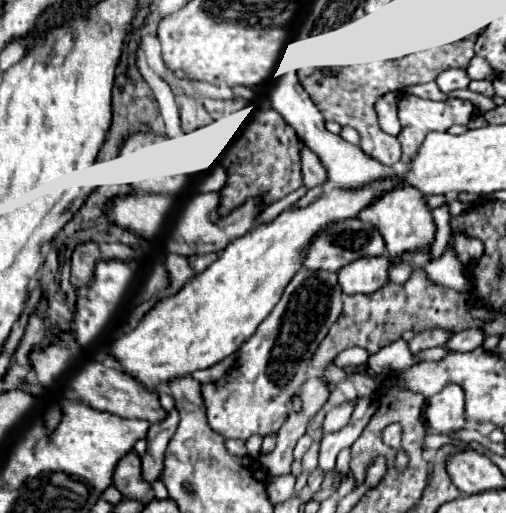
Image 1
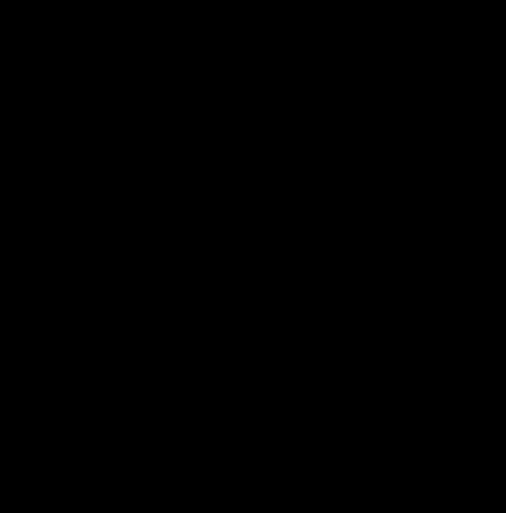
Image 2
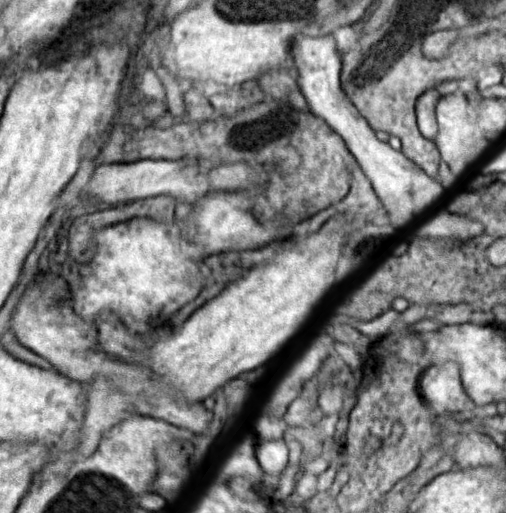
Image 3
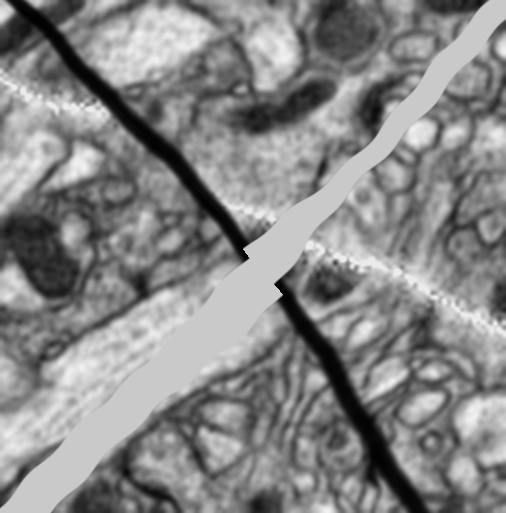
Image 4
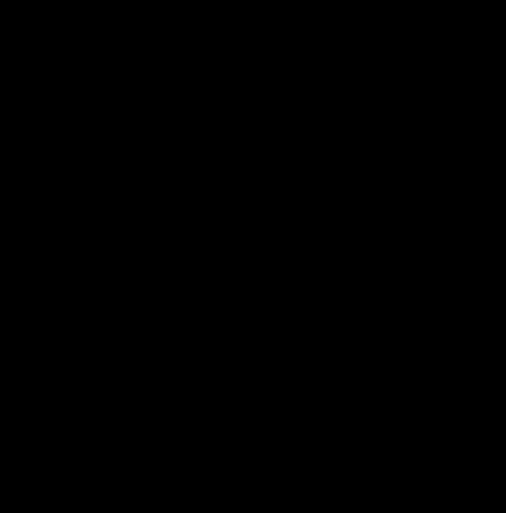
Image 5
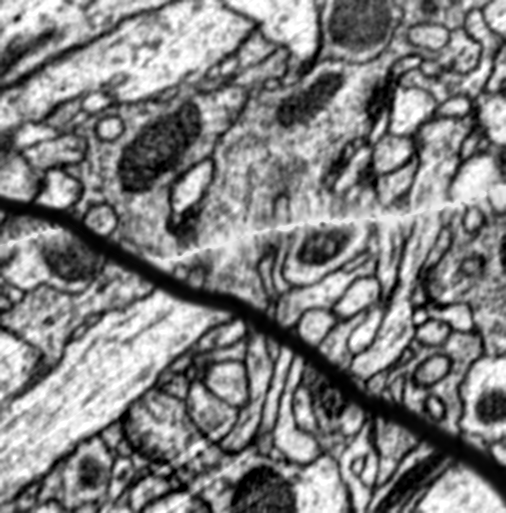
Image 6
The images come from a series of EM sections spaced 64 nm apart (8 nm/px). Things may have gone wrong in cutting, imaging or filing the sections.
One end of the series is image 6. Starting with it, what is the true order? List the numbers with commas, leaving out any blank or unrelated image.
6, 4, 3, 1

